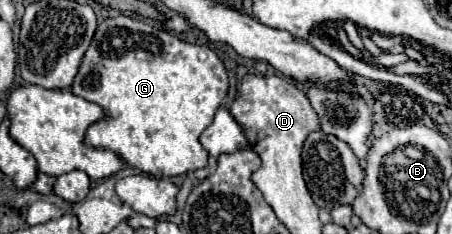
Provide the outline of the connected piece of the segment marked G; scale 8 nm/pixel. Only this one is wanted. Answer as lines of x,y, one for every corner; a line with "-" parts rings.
119,16
107,18
97,26
95,38
83,56
71,90
109,112
109,120
101,120
87,130
89,146
113,150
129,166
155,178
171,178
207,166
209,152
201,146
199,136
211,124
215,110
223,104
229,92
229,76
221,58
209,46
189,44
159,26

